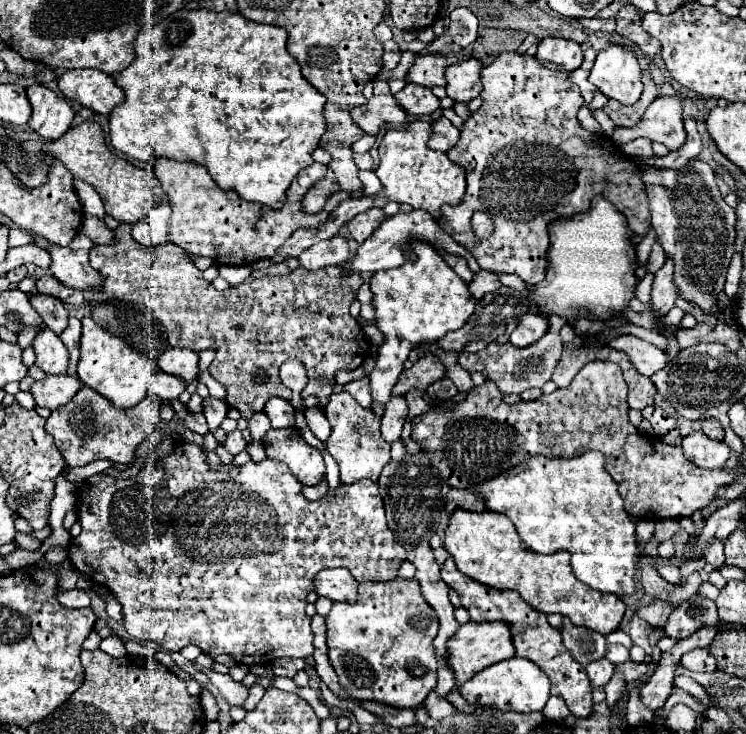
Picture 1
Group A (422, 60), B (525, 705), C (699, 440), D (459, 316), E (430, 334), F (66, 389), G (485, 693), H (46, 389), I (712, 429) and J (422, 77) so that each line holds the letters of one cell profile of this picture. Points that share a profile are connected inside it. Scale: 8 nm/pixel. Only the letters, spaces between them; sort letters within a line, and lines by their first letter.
A J
B G
C
D E
F H
I

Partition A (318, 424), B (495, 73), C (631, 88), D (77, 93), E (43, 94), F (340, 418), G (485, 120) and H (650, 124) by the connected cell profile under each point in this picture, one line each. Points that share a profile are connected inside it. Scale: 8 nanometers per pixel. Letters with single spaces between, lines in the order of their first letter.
A
B G
C
D
E
F
H

